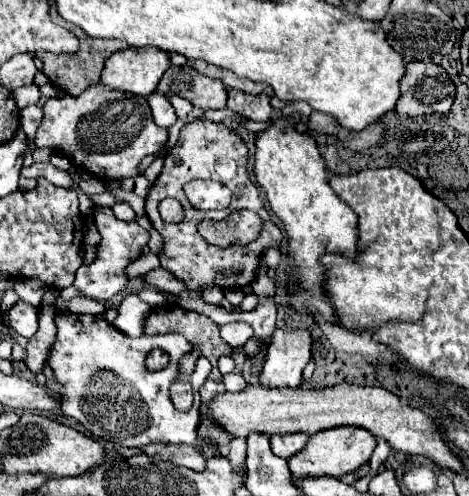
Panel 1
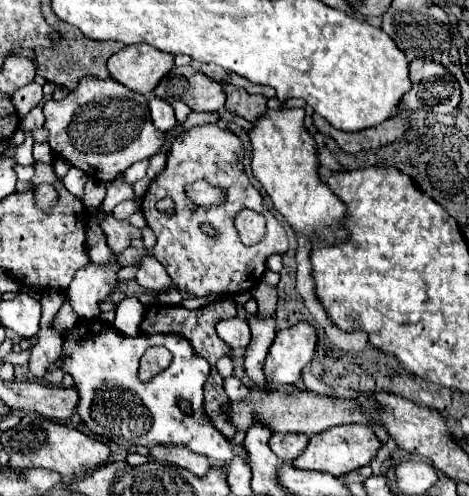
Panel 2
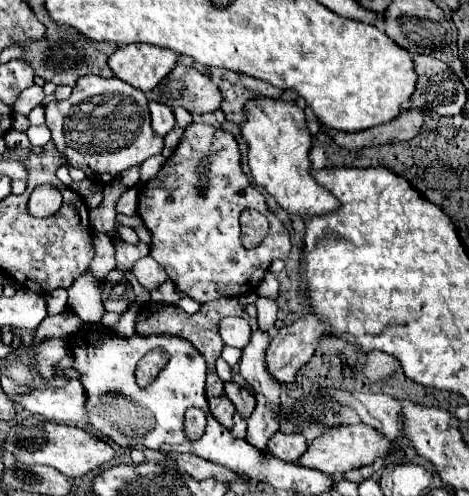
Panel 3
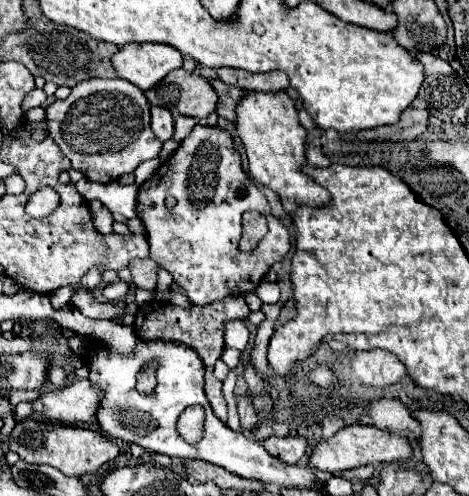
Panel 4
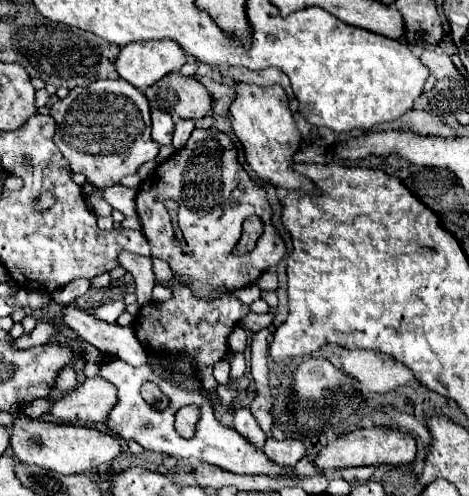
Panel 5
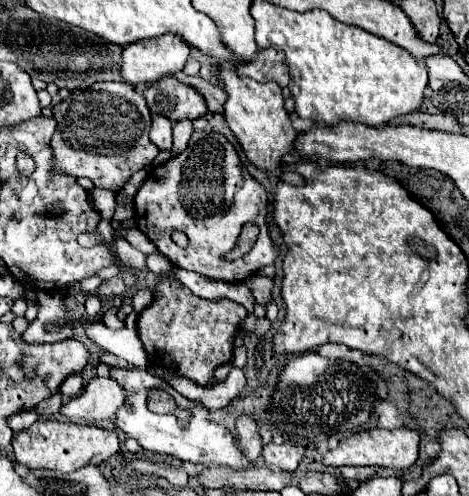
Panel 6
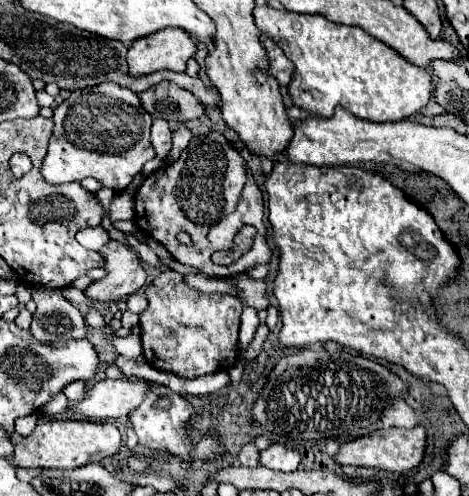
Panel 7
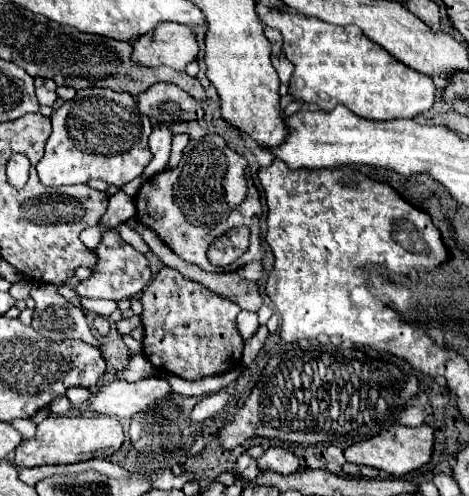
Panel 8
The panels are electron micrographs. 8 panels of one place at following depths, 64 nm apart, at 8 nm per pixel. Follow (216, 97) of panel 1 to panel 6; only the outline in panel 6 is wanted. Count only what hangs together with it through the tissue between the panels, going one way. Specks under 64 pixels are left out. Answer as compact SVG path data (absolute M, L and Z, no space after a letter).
M164 76L164 78L160 78L158 82L150 84L150 86L144 90L144 98L146 98L146 104L148 104L148 108L150 108L152 114L168 116L172 122L178 122L178 120L184 120L184 118L196 120L196 118L200 118L200 116L204 116L204 114L208 112L204 98L202 98L194 88L180 84L180 82L178 82L176 78L172 78L172 76Z

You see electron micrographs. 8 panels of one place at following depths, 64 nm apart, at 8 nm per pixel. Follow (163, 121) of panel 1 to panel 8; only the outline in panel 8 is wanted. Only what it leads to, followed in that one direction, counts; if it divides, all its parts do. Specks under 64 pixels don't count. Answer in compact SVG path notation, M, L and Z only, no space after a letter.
M152 120L153 130L150 134L150 152L152 152L152 160L144 170L144 178L152 178L154 174L162 172L168 164L170 158L170 146L172 146L172 134L168 130L166 124L158 124L156 120Z

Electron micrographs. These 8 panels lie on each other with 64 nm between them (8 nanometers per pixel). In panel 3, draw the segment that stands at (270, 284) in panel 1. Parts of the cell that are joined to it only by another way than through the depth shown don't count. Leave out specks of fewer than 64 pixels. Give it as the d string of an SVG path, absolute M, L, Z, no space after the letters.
M258 298L256 308L258 308L258 328L262 328L264 332L270 332L276 322L276 312L278 312L276 302L268 298Z

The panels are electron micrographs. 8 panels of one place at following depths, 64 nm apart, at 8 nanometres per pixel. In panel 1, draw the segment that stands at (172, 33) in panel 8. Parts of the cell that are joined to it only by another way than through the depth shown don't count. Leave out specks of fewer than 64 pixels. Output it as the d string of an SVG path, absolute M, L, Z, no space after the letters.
M126 48L126 50L118 50L114 52L108 60L106 60L106 66L104 66L104 72L102 72L102 82L116 88L116 90L122 90L122 92L130 92L130 94L138 94L138 96L150 96L162 74L170 68L170 54L168 52L160 52L156 48Z

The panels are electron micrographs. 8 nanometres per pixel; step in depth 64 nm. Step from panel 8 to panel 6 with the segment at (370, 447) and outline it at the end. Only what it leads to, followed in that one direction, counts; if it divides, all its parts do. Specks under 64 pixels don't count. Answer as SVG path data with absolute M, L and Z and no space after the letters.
M398 428L398 430L366 430L350 436L348 440L340 442L336 450L330 450L324 456L326 466L384 466L392 470L406 470L418 460L418 446L420 446L420 434L418 430L410 428Z

